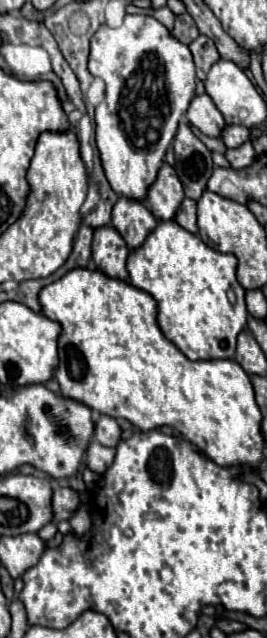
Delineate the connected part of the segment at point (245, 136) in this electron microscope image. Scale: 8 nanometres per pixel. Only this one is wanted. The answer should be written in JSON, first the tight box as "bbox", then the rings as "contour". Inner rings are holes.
{"bbox":[221,126,251,148],"contour":[[[225,126],[221,132],[221,140],[225,142],[227,148],[237,148],[245,140],[251,140],[251,134],[249,134],[249,128],[243,128],[243,126]]]}

